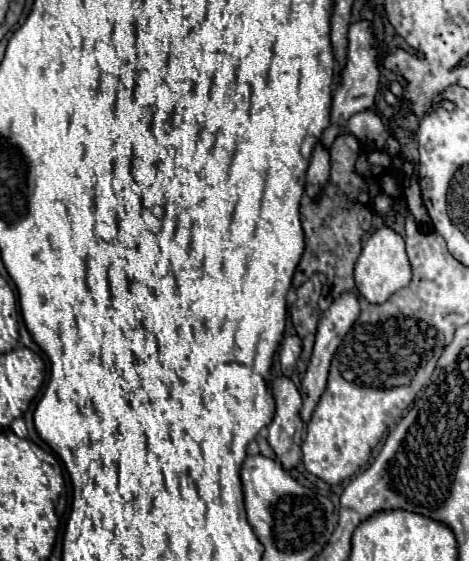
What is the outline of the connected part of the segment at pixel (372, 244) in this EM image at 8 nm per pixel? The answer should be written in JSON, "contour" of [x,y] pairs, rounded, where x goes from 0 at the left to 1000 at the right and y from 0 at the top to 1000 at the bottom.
{"contour":[[[808,406],[774,439],[770,456],[757,471],[757,510],[761,510],[761,528],[770,535],[783,535],[787,542],[817,542],[825,531],[846,520],[851,513],[868,510],[876,499],[876,474],[864,453],[864,431],[859,424],[838,414],[834,406]]]}

